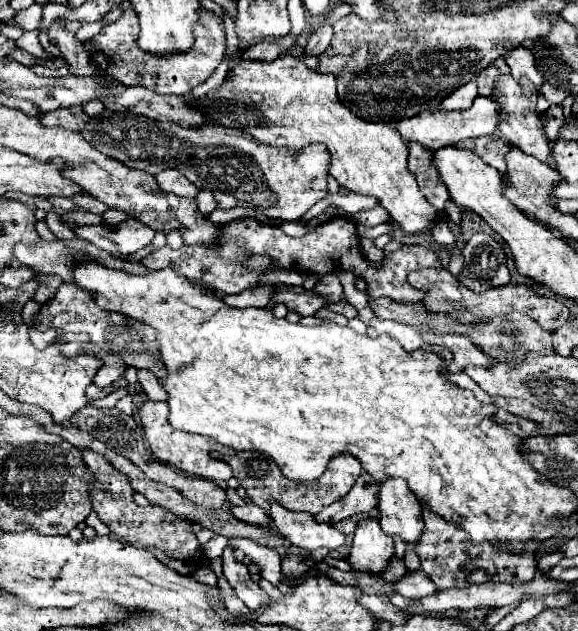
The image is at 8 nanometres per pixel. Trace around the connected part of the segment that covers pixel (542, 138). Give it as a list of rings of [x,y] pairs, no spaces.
[[[511,75],[497,77],[497,88],[493,99],[503,103],[503,113],[501,113],[501,121],[499,121],[499,135],[505,137],[513,147],[521,149],[523,153],[533,155],[541,163],[549,163],[551,161],[551,141],[543,133],[543,125],[539,121],[539,115],[535,115],[537,113],[535,110],[537,98],[533,94],[535,90],[535,86],[528,79],[523,78],[517,82]]]

